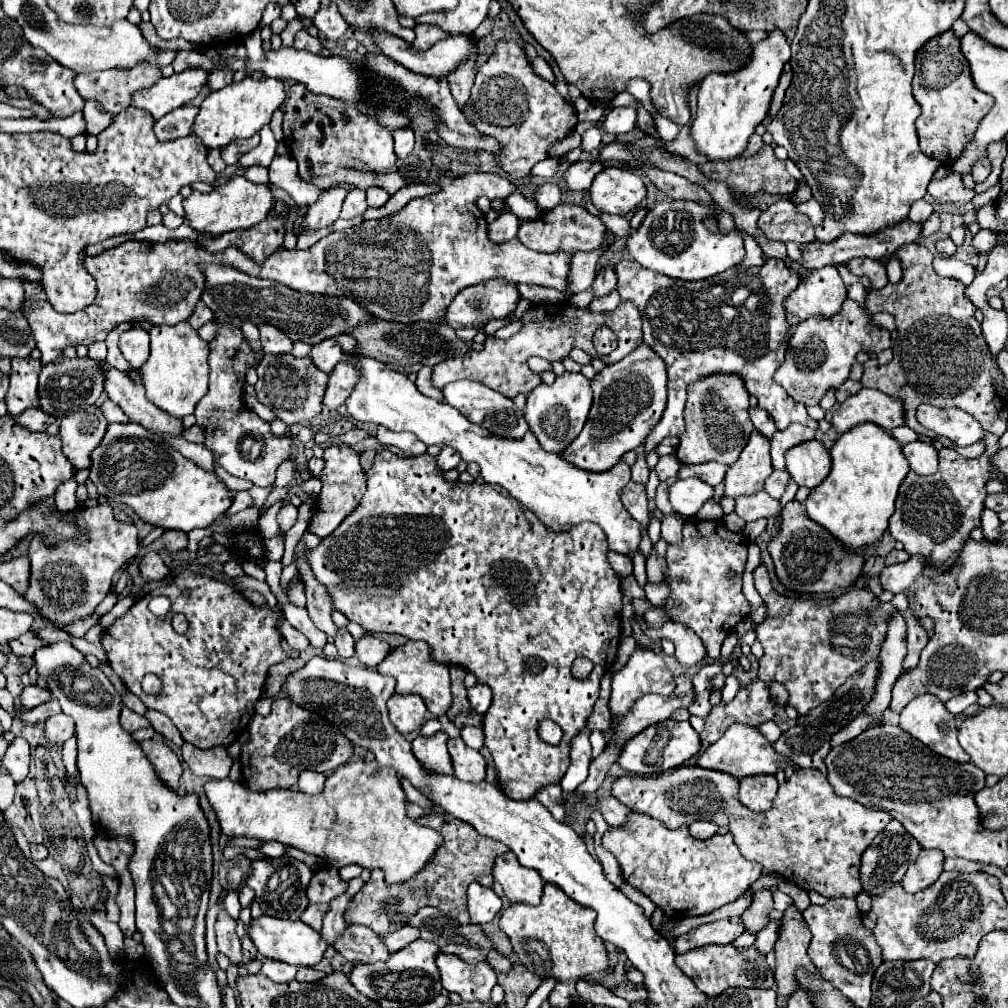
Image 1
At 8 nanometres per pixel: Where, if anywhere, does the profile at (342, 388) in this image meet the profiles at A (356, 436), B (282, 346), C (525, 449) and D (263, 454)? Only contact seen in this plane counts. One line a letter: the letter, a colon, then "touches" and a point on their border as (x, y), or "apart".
A: apart
B: apart
C: touches (356, 380)
D: apart

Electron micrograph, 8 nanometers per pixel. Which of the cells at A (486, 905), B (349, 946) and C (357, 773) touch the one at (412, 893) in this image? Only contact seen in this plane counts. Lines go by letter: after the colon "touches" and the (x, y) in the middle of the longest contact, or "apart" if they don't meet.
A: touches (466, 896)
B: touches (365, 926)
C: touches (398, 882)

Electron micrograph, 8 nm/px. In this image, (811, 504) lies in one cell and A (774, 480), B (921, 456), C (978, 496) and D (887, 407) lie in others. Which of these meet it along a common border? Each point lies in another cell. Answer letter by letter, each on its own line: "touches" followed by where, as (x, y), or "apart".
A: apart
B: touches (905, 457)
C: touches (895, 499)
D: touches (866, 422)

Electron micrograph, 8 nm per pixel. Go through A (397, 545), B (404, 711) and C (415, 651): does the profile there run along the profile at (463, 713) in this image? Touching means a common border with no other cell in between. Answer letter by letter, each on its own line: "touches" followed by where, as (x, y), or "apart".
A: touches (461, 666)
B: apart
C: touches (450, 690)

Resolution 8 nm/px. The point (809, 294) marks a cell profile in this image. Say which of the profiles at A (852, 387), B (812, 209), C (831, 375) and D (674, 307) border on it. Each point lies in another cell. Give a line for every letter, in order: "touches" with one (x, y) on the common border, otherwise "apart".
A: apart
B: apart
C: touches (821, 315)
D: touches (784, 305)

